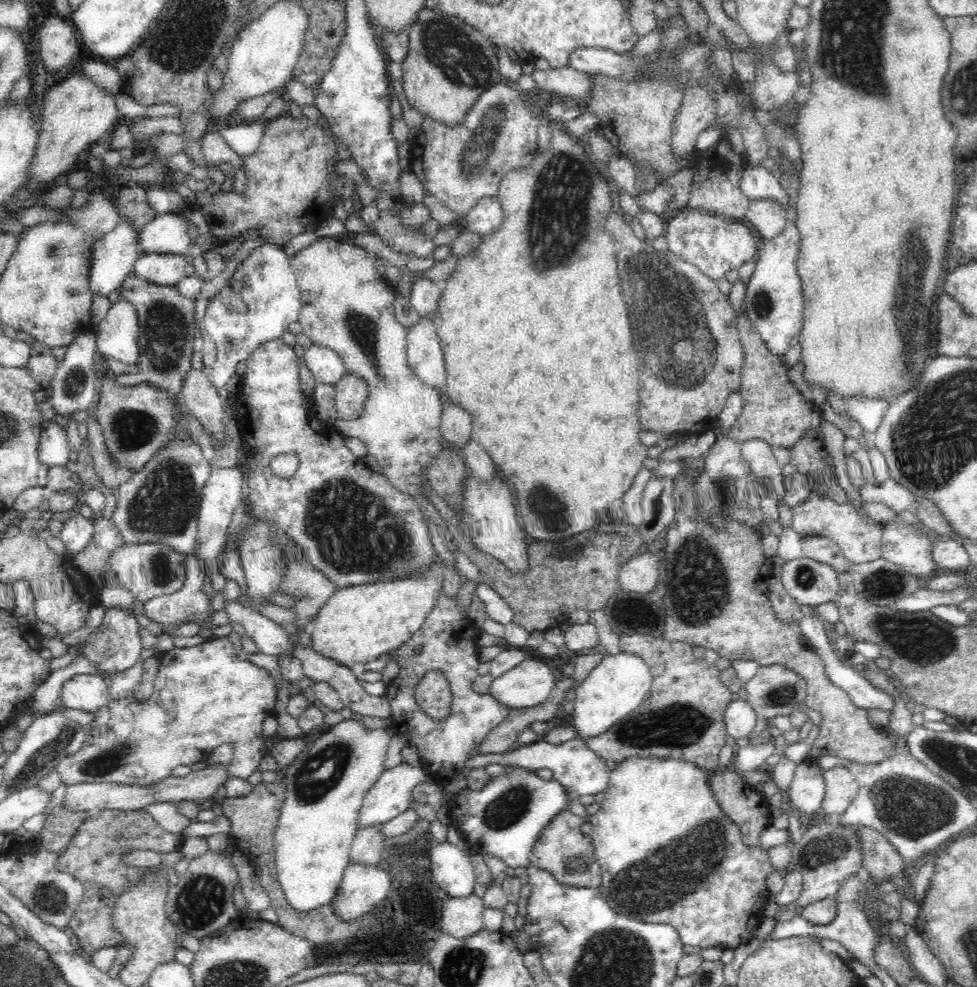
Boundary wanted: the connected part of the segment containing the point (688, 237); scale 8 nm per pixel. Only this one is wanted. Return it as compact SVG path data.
M684 208L666 217L665 238L668 251L694 264L710 279L720 280L728 270L739 269L744 262L756 257L759 251L756 238L742 221L695 208Z

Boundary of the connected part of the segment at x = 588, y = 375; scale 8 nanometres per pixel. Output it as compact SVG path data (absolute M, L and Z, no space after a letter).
M556 124L553 125L550 148L538 152L529 166L510 171L501 180L496 197L503 210L502 224L491 233L483 235L473 253L457 260L454 271L447 278L446 288L437 302L437 313L432 318L444 356L447 397L470 414L471 439L478 442L492 456L492 460L496 460L504 476L512 476L506 478L506 482L510 482L516 489L516 510L526 525L524 530L529 540L561 541L562 538L590 530L600 524L598 512L608 514L618 510L618 514L624 516L623 497L632 487L632 482L644 467L644 459L647 457L647 446L639 439L639 361L636 356L630 356L634 354L634 346L628 308L622 296L618 276L616 254L619 244L605 226L606 218L608 214L612 214L614 208L612 181L600 175L588 156L581 139L566 133L562 128L557 131Z

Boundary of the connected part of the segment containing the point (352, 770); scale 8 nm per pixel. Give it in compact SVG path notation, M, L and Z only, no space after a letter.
M358 717L344 719L280 772L286 781L286 794L275 831L275 866L287 903L299 915L325 906L335 898L344 872L351 862L349 852L359 830L356 822L364 804L364 796L386 770L386 750L394 733L391 726L367 730Z

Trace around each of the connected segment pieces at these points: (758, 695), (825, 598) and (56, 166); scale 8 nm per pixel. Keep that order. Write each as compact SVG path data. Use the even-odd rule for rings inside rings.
M783 664L759 666L756 674L744 687L746 694L743 697L757 712L758 718L772 719L775 716L789 716L794 706L804 705L807 697L807 680Z
M804 556L783 564L781 580L796 604L813 608L833 602L840 590L841 578L829 564Z
M80 73L72 74L58 86L49 84L44 108L40 112L40 138L35 142L35 156L30 161L32 184L36 184L36 188L44 188L52 182L55 184L56 178L68 174L66 170L74 168L76 158L88 144L103 140L111 134L122 118L114 97L118 94L124 94L122 87L112 93L94 85Z

